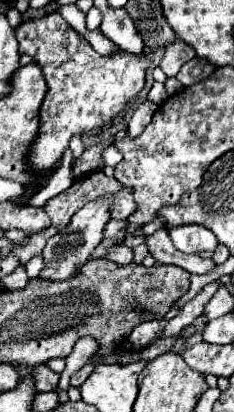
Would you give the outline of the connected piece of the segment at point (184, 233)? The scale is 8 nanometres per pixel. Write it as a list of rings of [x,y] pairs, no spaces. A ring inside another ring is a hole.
[[[177,227],[175,231],[169,231],[173,245],[183,251],[183,253],[203,253],[203,251],[215,251],[217,247],[217,239],[211,231],[207,231],[205,227]]]

